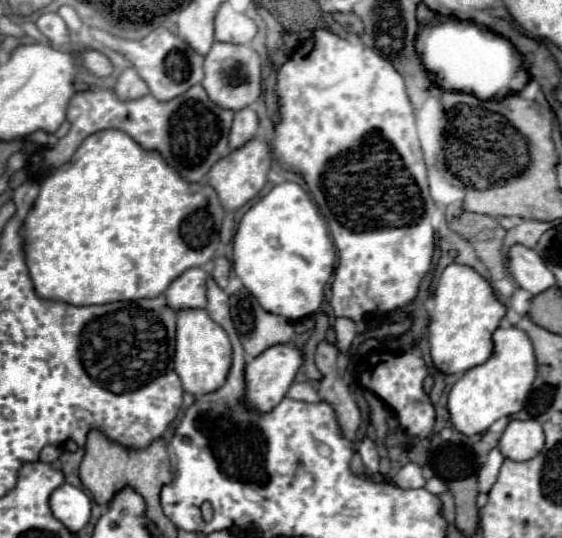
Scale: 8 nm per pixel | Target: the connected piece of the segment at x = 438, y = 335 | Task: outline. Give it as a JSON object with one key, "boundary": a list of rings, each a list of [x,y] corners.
{"boundary":[[[465,264],[447,266],[435,288],[435,310],[429,322],[429,348],[435,368],[445,374],[459,374],[487,362],[493,354],[493,332],[505,312],[505,304],[477,270]]]}

